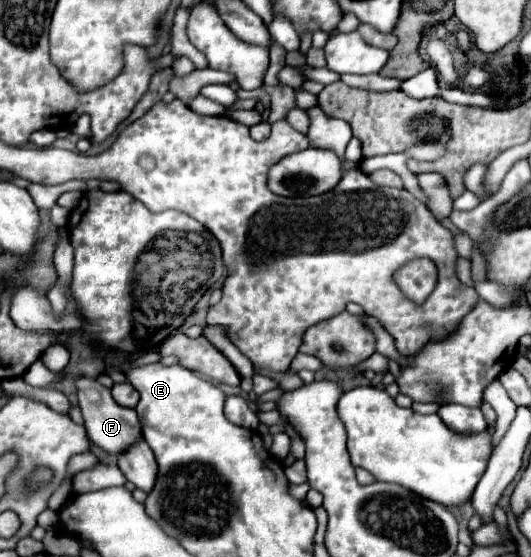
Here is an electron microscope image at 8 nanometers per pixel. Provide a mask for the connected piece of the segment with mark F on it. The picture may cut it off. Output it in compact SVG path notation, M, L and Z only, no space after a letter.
M76 376L76 396L78 396L78 406L84 416L84 426L88 432L88 438L104 448L106 452L112 454L122 454L130 442L140 438L140 422L136 416L134 408L122 408L120 404L114 402L110 388L104 388L96 378L86 378L86 376Z

